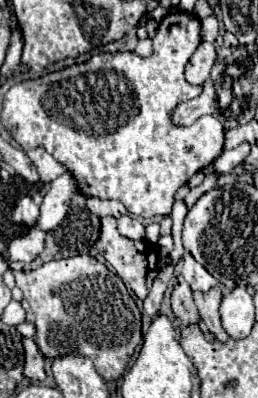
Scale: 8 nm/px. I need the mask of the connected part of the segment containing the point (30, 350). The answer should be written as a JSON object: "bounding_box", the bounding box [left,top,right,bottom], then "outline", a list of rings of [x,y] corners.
{"bounding_box":[22,338,46,382],"outline":[[[24,338],[22,342],[24,342],[24,350],[26,350],[24,376],[30,378],[32,382],[42,382],[46,378],[46,360],[32,338]]]}

